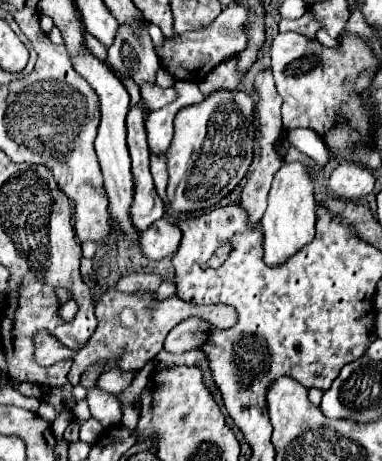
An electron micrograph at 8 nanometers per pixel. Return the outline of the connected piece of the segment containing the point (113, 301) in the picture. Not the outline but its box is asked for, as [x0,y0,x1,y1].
[69,289,237,385]

